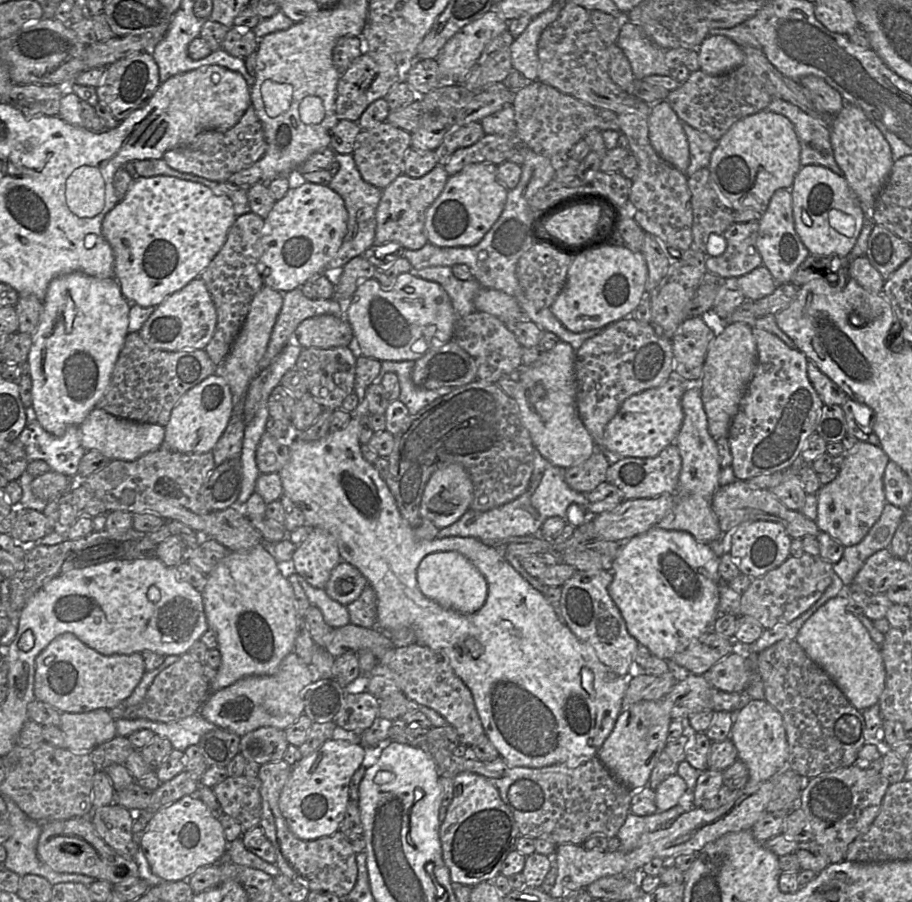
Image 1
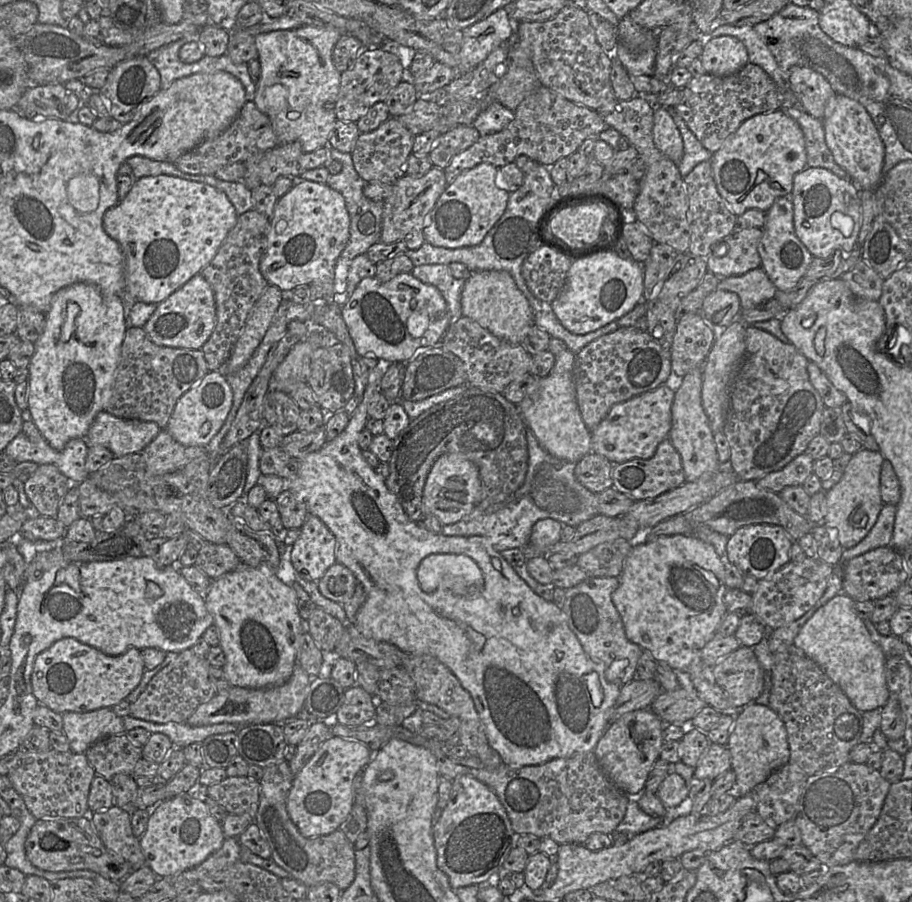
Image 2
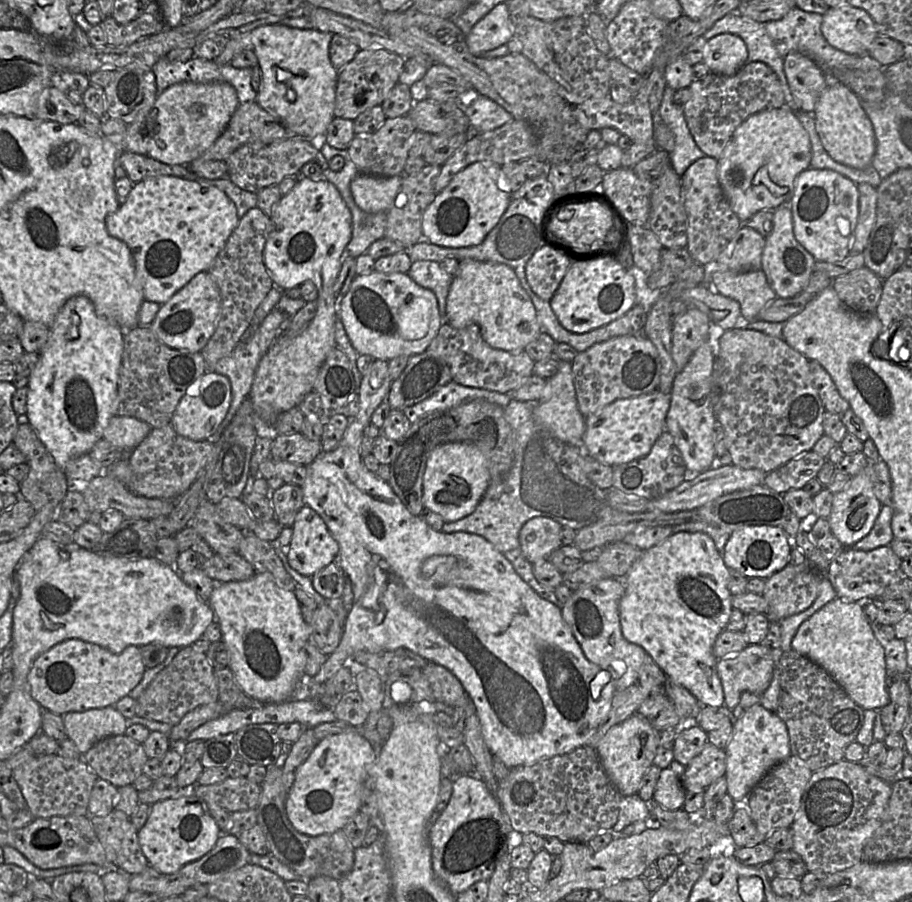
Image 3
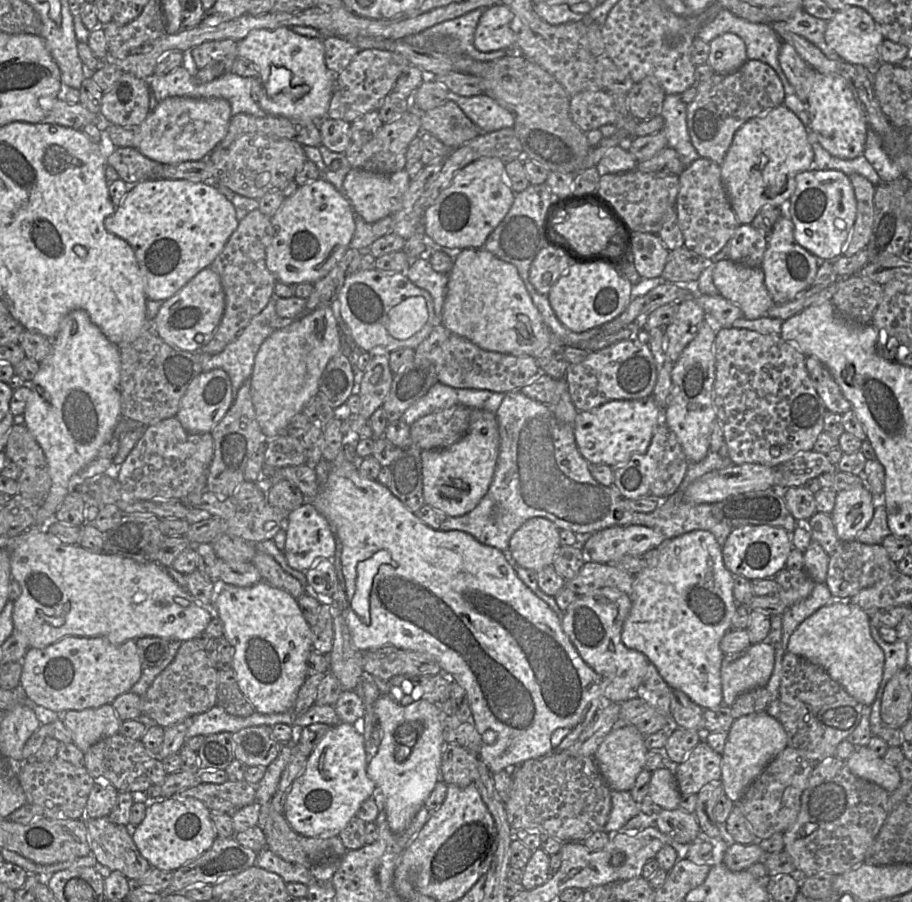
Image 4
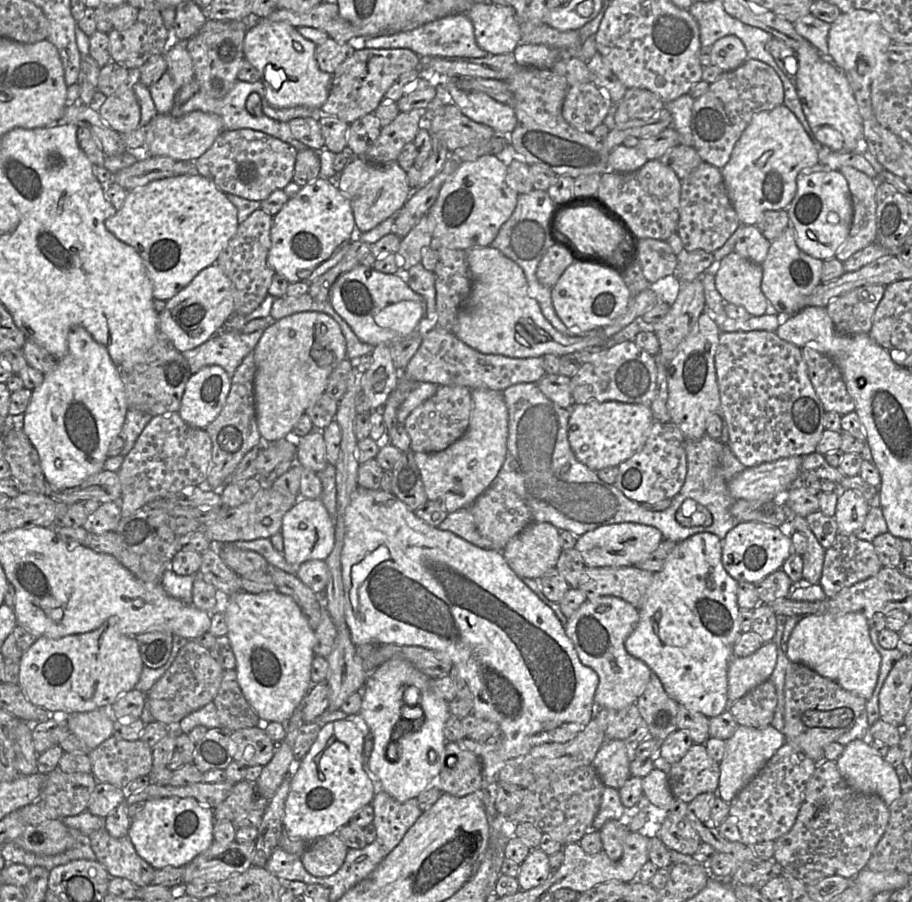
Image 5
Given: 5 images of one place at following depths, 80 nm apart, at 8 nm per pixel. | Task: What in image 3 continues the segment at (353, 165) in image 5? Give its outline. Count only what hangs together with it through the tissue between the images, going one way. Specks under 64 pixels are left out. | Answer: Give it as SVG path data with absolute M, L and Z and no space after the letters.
M358 174L350 189L357 206L367 213L387 212L400 190L403 174L392 177L376 177Z

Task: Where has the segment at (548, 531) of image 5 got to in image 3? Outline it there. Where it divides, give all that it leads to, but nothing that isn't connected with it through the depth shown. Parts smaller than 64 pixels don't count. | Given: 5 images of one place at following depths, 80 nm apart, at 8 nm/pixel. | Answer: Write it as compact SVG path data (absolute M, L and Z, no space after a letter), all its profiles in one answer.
M534 517L519 532L519 548L525 558L535 564L549 557L562 545L562 525L548 517Z

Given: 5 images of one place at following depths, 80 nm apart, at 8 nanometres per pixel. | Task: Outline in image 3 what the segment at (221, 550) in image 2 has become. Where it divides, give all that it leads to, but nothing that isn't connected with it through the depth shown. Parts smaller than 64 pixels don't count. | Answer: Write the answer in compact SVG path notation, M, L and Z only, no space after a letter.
M238 552L215 553L210 560L199 567L215 583L245 581L256 574L254 567Z

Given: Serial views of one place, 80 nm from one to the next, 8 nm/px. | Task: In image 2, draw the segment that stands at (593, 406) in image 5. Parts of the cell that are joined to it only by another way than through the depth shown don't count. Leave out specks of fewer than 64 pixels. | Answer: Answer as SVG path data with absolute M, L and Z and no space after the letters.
M676 383L662 384L611 407L605 418L591 431L591 452L619 464L632 459L649 459L664 439L668 438L672 424L671 407Z

